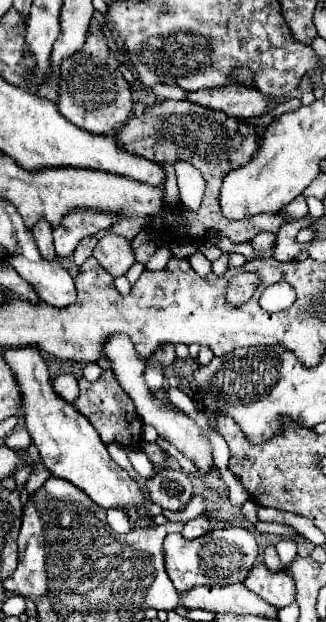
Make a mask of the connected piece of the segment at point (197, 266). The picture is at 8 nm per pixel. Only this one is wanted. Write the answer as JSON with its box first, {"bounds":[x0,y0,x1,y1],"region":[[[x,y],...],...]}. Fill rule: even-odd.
{"bounds":[189,252,211,276],"region":[[[195,252],[195,254],[189,258],[189,264],[191,264],[191,268],[193,268],[199,276],[209,276],[209,274],[211,274],[211,262],[209,262],[201,252]]]}

